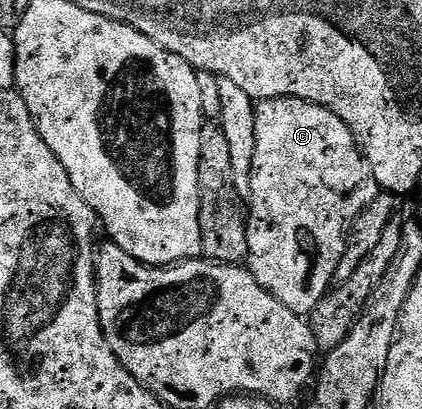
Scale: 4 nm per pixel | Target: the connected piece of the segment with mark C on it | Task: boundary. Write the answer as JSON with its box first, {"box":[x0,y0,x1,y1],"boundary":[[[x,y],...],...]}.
{"box":[246,96,379,317],"boundary":[[[285,96],[279,100],[260,100],[256,104],[256,154],[254,155],[254,170],[250,177],[250,198],[252,202],[248,204],[247,232],[249,254],[246,259],[246,267],[256,278],[256,282],[264,286],[282,305],[288,306],[293,313],[300,317],[308,316],[323,297],[330,290],[335,281],[335,272],[346,252],[346,237],[348,225],[353,223],[355,217],[359,215],[371,204],[379,194],[379,186],[371,173],[371,167],[366,164],[366,158],[362,154],[362,149],[354,141],[354,136],[350,133],[349,126],[343,122],[334,112],[327,108],[321,108],[318,104],[310,104],[307,100],[293,100]]]}

